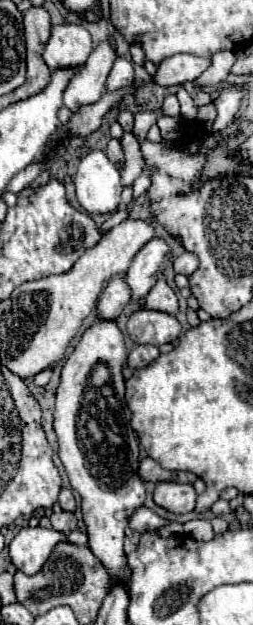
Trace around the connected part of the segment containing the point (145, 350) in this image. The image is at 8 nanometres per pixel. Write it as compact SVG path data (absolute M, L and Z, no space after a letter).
M135 345L129 353L129 367L141 369L159 357L159 347L155 345Z

